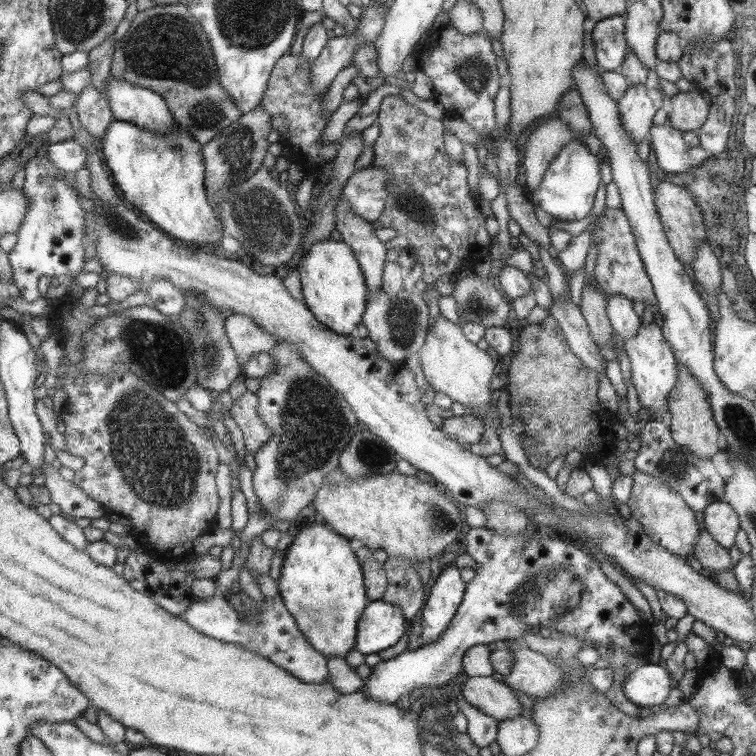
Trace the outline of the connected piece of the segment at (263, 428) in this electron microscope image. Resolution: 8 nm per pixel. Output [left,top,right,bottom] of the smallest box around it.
[229,391,271,455]

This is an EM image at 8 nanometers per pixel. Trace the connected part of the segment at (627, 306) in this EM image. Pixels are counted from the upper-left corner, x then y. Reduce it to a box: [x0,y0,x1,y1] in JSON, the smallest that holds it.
[608,294,642,338]

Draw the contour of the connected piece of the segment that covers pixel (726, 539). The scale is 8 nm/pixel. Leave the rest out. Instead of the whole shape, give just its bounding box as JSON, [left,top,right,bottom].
[703,500,741,550]

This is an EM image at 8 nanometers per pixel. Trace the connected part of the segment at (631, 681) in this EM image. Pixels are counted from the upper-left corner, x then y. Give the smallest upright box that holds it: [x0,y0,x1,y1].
[623,663,674,707]

